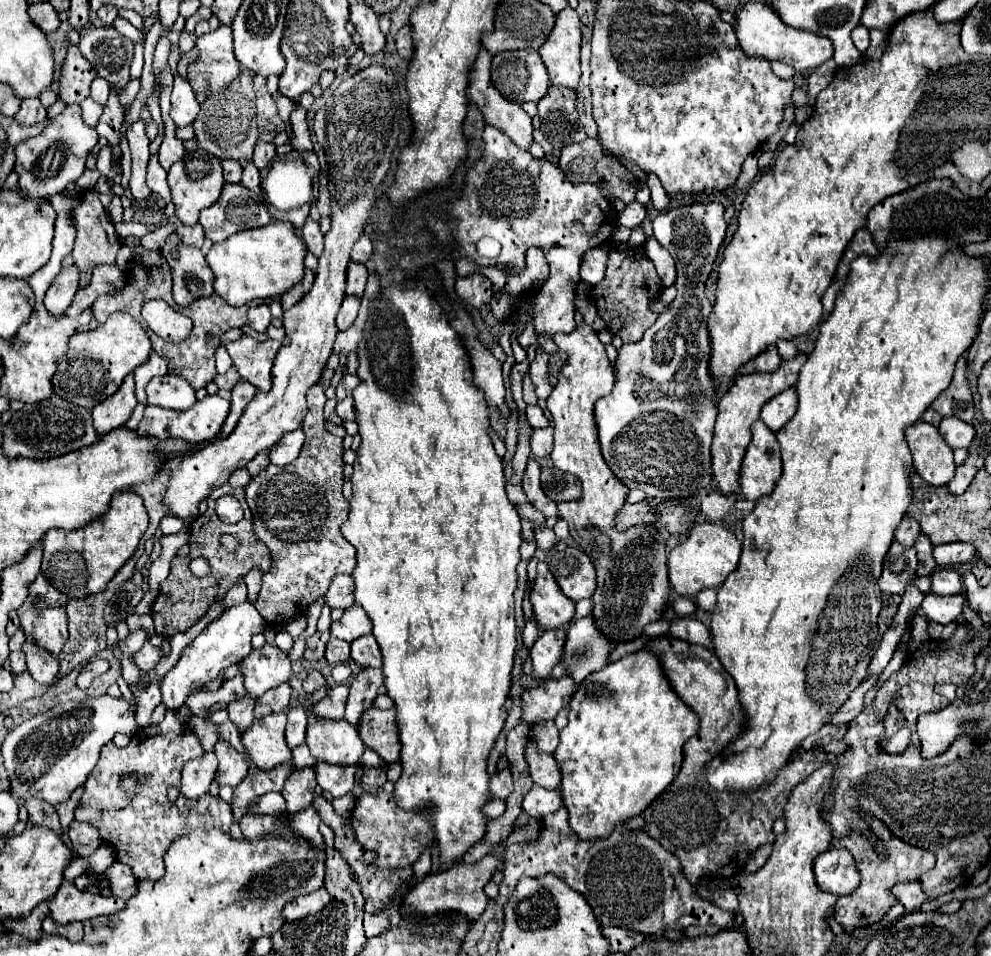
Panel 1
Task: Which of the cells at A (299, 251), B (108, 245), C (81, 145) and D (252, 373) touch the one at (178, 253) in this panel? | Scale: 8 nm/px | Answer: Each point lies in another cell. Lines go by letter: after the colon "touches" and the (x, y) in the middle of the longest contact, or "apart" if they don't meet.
A: touches (211, 273)
B: apart
C: apart
D: apart

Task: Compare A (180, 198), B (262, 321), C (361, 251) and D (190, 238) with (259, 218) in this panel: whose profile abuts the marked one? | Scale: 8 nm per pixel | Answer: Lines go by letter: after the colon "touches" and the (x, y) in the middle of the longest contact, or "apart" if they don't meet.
A: touches (211, 204)
B: apart
C: apart
D: touches (202, 228)

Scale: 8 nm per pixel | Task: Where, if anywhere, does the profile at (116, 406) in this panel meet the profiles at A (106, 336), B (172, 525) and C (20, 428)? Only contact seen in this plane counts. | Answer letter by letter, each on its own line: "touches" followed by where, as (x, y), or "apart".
A: touches (114, 393)
B: apart
C: touches (93, 424)

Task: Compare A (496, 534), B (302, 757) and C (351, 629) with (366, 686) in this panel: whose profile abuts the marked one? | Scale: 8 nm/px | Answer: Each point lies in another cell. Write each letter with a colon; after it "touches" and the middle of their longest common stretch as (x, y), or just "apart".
A: touches (382, 675)
B: apart
C: apart

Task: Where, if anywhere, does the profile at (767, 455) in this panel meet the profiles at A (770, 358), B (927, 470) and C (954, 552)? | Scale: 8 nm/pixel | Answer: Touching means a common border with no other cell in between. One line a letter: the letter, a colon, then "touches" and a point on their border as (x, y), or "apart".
A: apart
B: apart
C: apart

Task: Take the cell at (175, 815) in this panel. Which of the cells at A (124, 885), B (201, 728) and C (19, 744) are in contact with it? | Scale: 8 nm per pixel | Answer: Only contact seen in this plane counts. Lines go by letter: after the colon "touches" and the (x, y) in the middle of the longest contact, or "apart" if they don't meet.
A: touches (128, 865)
B: touches (197, 737)
C: touches (96, 763)

